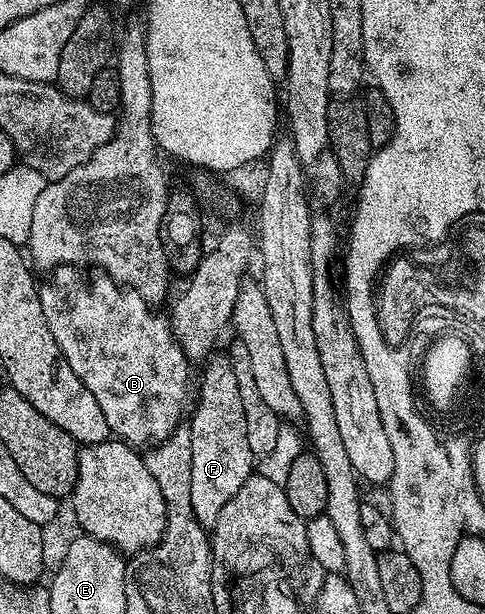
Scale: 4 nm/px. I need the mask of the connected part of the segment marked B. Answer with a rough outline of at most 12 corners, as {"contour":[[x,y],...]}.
{"contour":[[48,271],[39,300],[110,435],[186,417],[170,319],[104,272]]}

